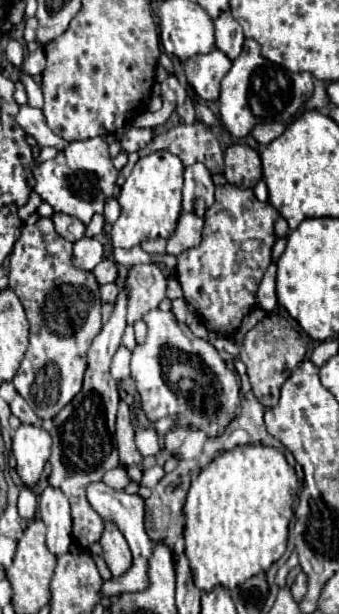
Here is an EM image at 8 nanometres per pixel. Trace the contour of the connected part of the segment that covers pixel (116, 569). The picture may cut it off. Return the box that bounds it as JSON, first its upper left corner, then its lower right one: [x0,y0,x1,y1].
[100,522,132,578]

